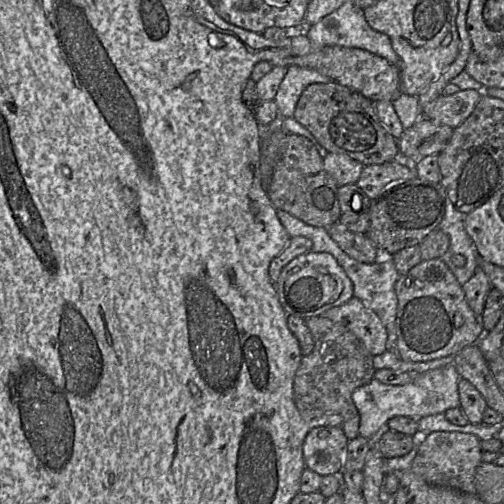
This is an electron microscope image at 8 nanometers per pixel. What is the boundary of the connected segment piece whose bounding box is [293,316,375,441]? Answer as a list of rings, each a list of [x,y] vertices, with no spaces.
[[[324,316],[311,317],[305,321],[314,339],[314,349],[302,357],[295,373],[293,382],[295,405],[300,416],[306,420],[326,414],[340,414],[343,418],[342,430],[350,441],[359,436],[360,425],[360,416],[352,400],[352,393],[374,378],[374,356],[345,326]]]

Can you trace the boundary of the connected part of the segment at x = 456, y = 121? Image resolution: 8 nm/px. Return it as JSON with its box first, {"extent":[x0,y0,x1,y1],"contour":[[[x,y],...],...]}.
{"extent":[423,90,483,129],"contour":[[[461,90],[452,95],[439,95],[423,109],[423,116],[436,124],[453,129],[462,124],[473,112],[483,92]]]}

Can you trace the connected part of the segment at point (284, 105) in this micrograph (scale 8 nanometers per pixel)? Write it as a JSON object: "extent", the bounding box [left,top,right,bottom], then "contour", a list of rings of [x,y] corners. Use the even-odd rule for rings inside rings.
{"extent":[274,66,332,118],"contour":[[[289,66],[274,98],[278,115],[283,118],[293,117],[297,102],[305,88],[315,83],[330,81],[332,79],[317,70]]]}

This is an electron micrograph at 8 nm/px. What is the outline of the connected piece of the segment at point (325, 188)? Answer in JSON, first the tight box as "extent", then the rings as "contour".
{"extent":[267,134,342,228],"contour":[[[287,134],[285,149],[274,168],[267,193],[276,209],[284,210],[308,225],[326,228],[338,223],[342,213],[339,186],[324,169],[324,155],[316,142],[314,144],[304,136]]]}

